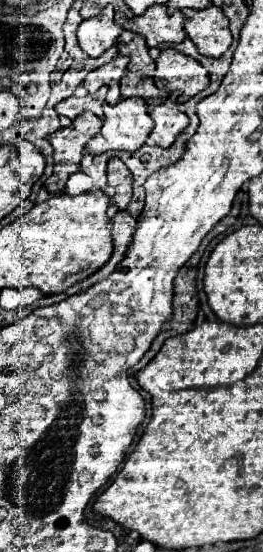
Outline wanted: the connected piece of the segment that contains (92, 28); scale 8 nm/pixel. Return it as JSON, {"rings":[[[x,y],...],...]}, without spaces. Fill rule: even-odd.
{"rings":[[[95,17],[95,19],[87,19],[79,25],[77,41],[79,41],[79,47],[89,57],[99,57],[111,45],[117,43],[117,37],[121,35],[121,31],[123,31],[123,27],[117,25],[115,21]]]}

